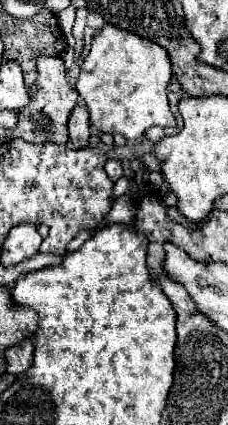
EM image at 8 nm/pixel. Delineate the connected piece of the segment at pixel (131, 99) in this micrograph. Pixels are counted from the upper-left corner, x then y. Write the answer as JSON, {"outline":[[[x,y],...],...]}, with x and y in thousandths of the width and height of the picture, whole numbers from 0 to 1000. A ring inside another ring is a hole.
{"outline":[[[465,56],[412,85],[404,113],[351,155],[333,212],[395,259],[412,301],[596,329],[667,296],[728,301],[772,292],[728,226],[728,202],[746,188],[754,151],[711,108]]]}

